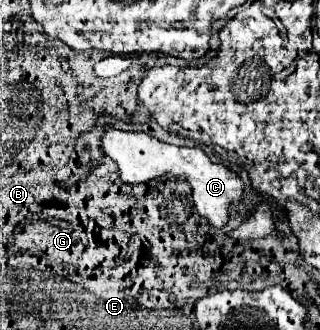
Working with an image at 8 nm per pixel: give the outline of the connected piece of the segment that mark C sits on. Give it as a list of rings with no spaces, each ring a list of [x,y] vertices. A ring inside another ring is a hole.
[[[105,125],[105,133],[101,137],[101,149],[107,157],[111,157],[119,167],[119,177],[123,183],[137,185],[147,183],[161,175],[177,175],[183,177],[193,191],[193,201],[201,217],[205,217],[211,225],[225,229],[231,207],[241,203],[245,183],[243,179],[221,163],[213,163],[203,149],[199,147],[177,147],[163,143],[143,131],[121,131],[113,125]]]

